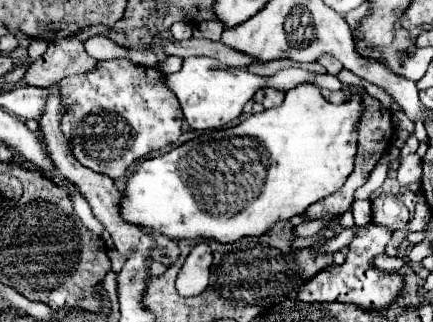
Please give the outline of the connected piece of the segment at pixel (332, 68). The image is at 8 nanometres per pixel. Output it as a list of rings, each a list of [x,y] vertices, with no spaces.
[[[322,55],[322,57],[318,57],[318,63],[324,65],[330,75],[338,75],[338,73],[344,69],[342,63],[340,63],[336,57],[332,57],[332,55]]]

